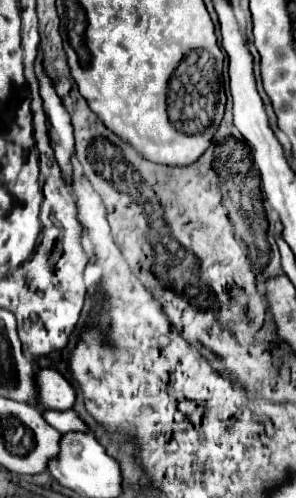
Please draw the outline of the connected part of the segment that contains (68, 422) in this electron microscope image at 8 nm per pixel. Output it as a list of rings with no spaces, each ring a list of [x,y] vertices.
[[[48,410],[48,412],[44,412],[44,418],[46,418],[46,422],[48,422],[52,428],[60,430],[62,434],[66,434],[66,432],[76,432],[76,430],[88,432],[86,424],[76,416],[74,410],[64,410],[64,412]]]

